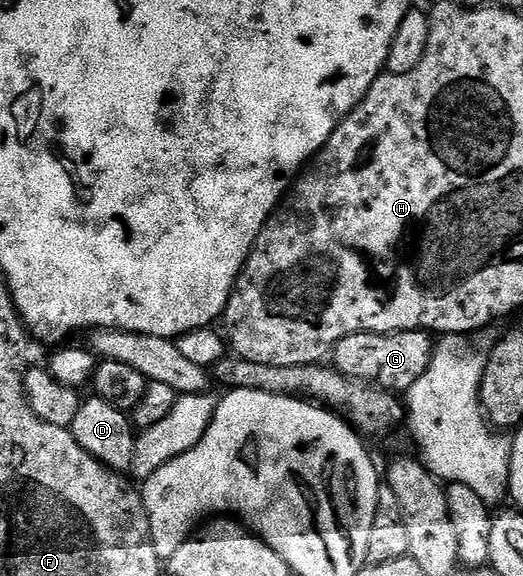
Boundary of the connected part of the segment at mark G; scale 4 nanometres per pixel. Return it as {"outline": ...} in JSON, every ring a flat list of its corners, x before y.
{"outline":[[399,330,393,334,375,334,374,332,358,332,338,340,338,344,330,351,330,362,336,371,353,379,373,383,389,392,406,392,430,368,434,353,433,335,427,330]]}

